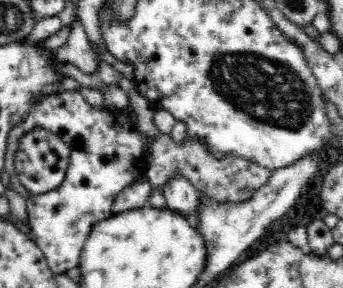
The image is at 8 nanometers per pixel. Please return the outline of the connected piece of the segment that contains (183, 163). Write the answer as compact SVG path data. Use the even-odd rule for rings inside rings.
M159 132L155 136L147 136L148 154L146 155L146 176L145 178L152 184L152 187L163 189L165 182L173 178L175 174L182 174L195 186L199 193L205 193L209 197L225 202L241 202L249 200L261 186L269 180L271 171L259 166L249 159L241 157L225 157L217 159L205 151L201 143L189 141L182 144L175 144L169 135Z

